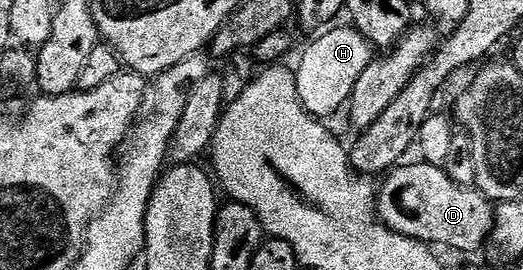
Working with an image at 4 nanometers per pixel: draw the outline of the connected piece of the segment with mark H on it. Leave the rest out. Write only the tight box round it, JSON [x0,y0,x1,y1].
[295,26,375,119]

